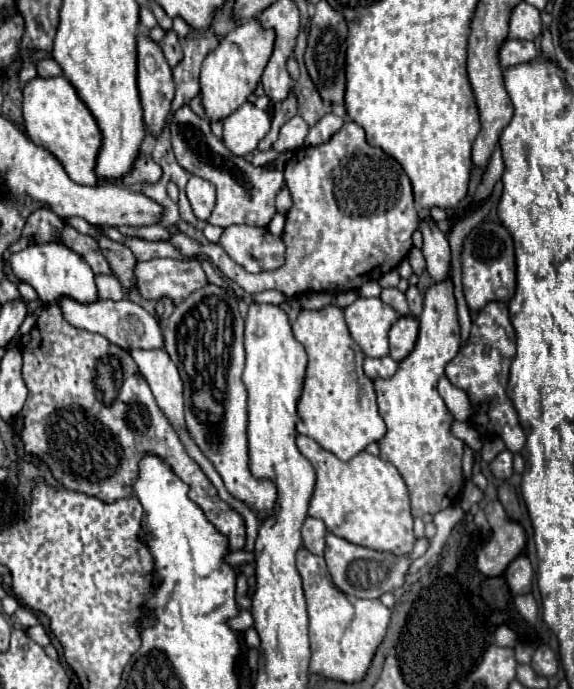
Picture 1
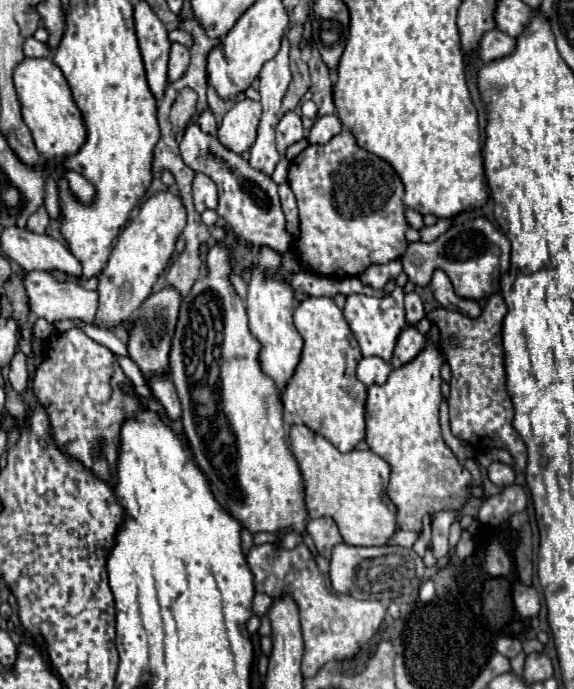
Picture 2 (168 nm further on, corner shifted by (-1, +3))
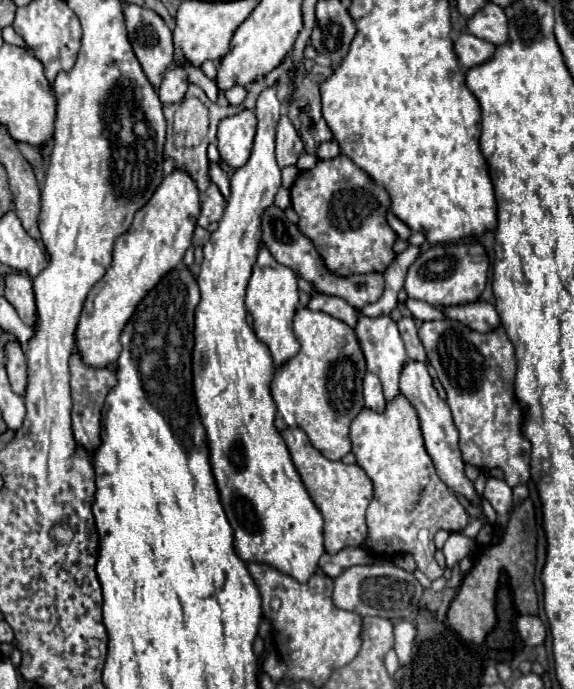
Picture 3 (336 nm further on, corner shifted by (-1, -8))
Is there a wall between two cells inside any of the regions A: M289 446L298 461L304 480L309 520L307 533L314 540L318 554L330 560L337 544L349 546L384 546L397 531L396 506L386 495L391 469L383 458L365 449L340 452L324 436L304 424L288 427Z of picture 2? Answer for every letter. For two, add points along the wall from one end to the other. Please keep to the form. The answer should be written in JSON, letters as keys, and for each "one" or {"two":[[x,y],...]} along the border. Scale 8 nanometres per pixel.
{"A":{"two":[[309,519],[323,516],[329,517],[335,524],[343,542]]}}

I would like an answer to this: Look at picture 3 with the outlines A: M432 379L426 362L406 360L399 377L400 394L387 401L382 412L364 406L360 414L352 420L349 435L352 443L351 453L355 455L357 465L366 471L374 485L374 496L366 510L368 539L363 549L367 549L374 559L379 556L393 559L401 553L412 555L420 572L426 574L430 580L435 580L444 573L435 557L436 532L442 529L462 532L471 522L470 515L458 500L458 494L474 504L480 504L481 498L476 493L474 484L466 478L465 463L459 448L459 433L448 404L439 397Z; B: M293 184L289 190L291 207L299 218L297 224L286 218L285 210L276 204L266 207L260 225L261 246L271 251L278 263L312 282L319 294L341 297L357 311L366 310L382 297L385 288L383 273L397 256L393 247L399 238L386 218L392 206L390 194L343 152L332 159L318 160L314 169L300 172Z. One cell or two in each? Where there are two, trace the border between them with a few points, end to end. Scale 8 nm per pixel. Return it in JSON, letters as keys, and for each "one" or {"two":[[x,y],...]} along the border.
{"A":{"two":[[400,391],[417,413],[423,443],[427,454],[431,458],[436,474],[457,494]]},"B":{"two":[[297,224],[323,264],[334,274],[382,273]]}}

